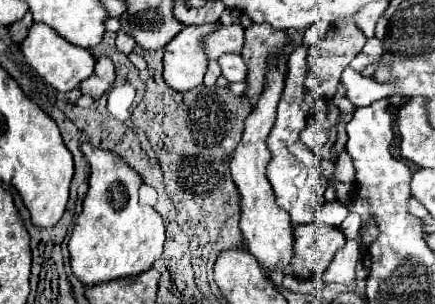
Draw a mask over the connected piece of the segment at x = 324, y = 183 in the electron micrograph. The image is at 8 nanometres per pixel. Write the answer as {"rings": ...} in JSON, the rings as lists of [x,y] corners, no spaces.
{"rings":[[[300,44],[294,48],[294,52],[288,58],[288,74],[286,74],[286,86],[278,104],[276,122],[272,126],[270,138],[268,138],[268,150],[272,152],[270,166],[266,170],[266,176],[274,188],[276,204],[284,208],[290,214],[290,220],[294,226],[298,224],[310,224],[316,220],[316,214],[320,212],[324,200],[324,192],[328,188],[328,178],[322,174],[320,158],[310,152],[300,142],[300,132],[306,126],[306,114],[302,112],[302,94],[304,94],[304,76],[306,76],[306,44]]]}

